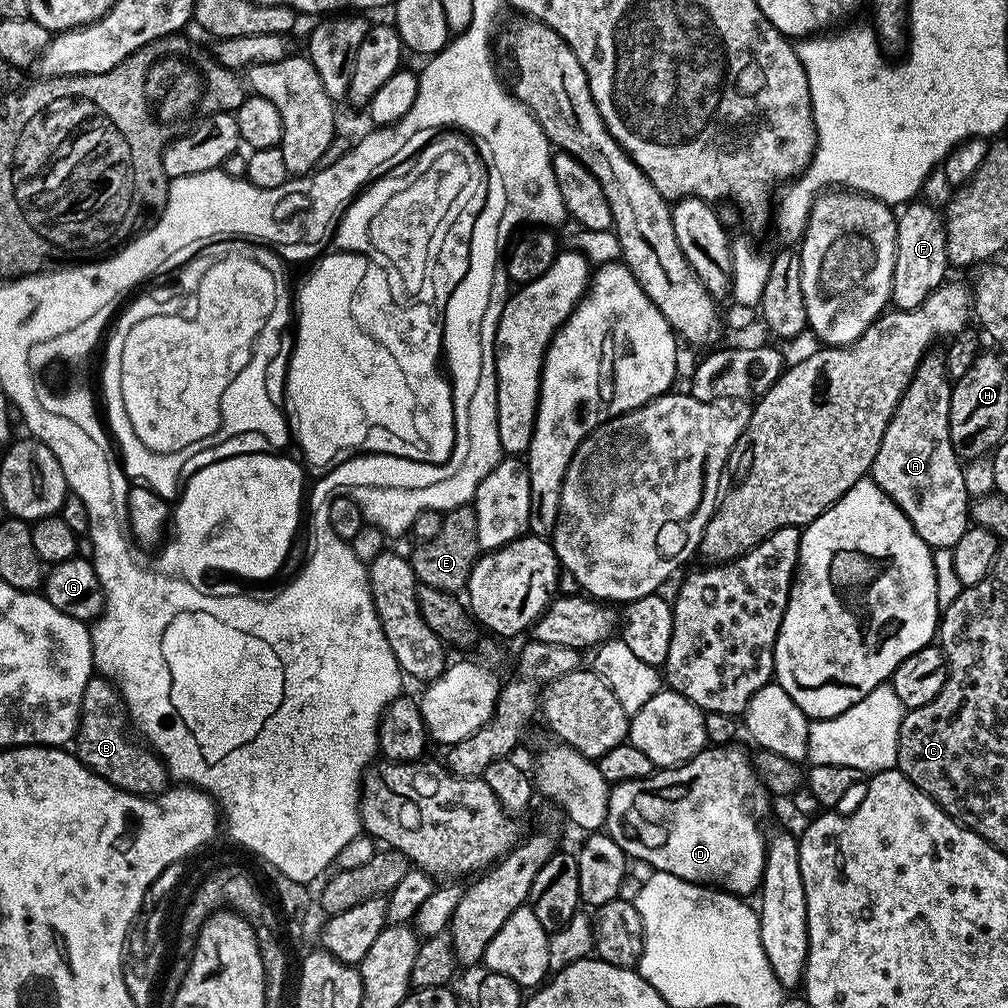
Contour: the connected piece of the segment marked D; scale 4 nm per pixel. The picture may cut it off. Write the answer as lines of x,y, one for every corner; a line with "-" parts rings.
735,743
723,746
708,746
705,747
703,752
699,752
685,764
678,764
675,768
661,768
652,772
646,778
611,785
608,793
606,835
614,842
618,842
618,846
625,856
633,861
641,860
642,863
649,864
649,869
674,874
674,878
682,878
686,882
694,882
705,886
712,885
741,898
751,897
751,892
755,893
759,889
760,881
764,879
764,867
766,866
766,854
768,853
768,836
766,831
764,832
764,823
768,820
770,793
756,774
753,757
751,755
747,756
742,749
736,747

